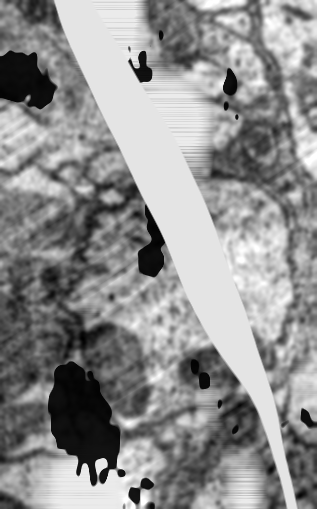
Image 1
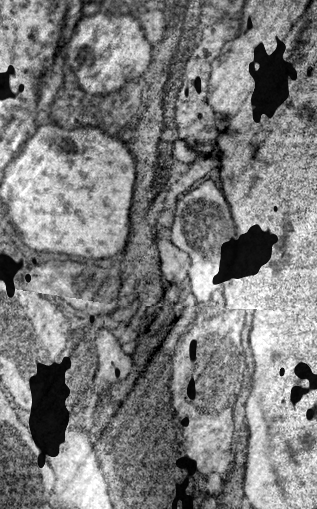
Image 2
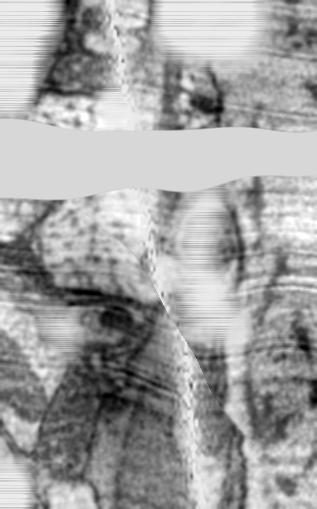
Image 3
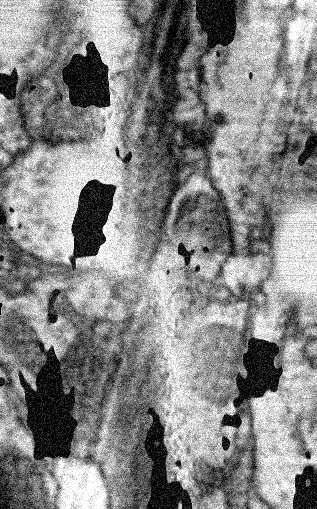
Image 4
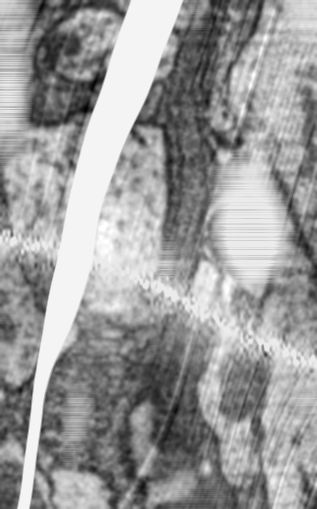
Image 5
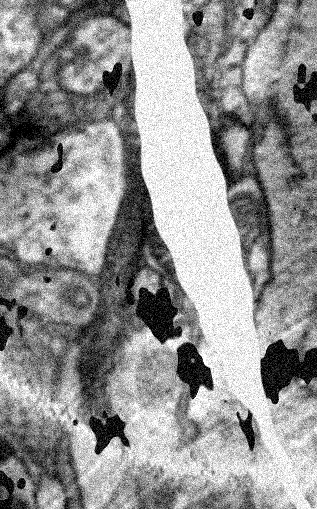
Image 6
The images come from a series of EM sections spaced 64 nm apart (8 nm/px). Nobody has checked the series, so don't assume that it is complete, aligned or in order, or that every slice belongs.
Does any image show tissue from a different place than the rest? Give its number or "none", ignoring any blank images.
1

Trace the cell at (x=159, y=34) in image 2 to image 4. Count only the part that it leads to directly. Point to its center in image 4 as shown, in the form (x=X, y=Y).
(x=141, y=9)

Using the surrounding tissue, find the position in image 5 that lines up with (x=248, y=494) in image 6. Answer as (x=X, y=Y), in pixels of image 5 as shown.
(x=269, y=499)

